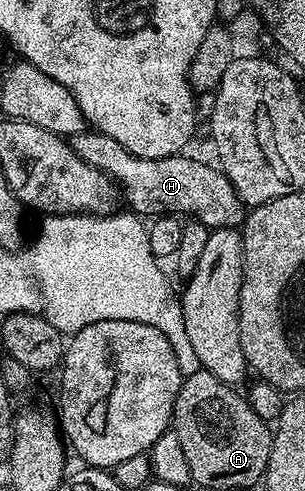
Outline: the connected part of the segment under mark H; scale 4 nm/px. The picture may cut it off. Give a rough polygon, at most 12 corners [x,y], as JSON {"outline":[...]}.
{"outline":[[87,129],[71,150],[139,217],[241,228],[230,178],[190,153],[138,159]]}

